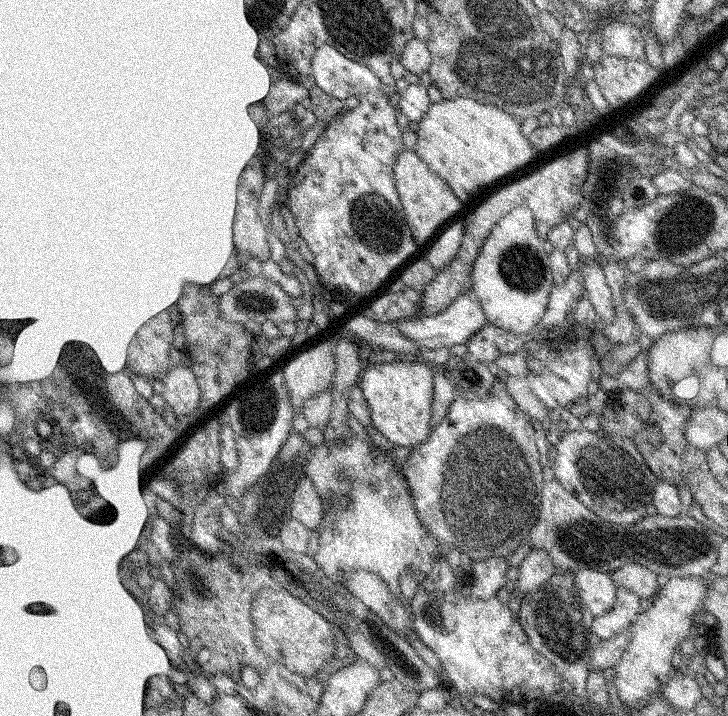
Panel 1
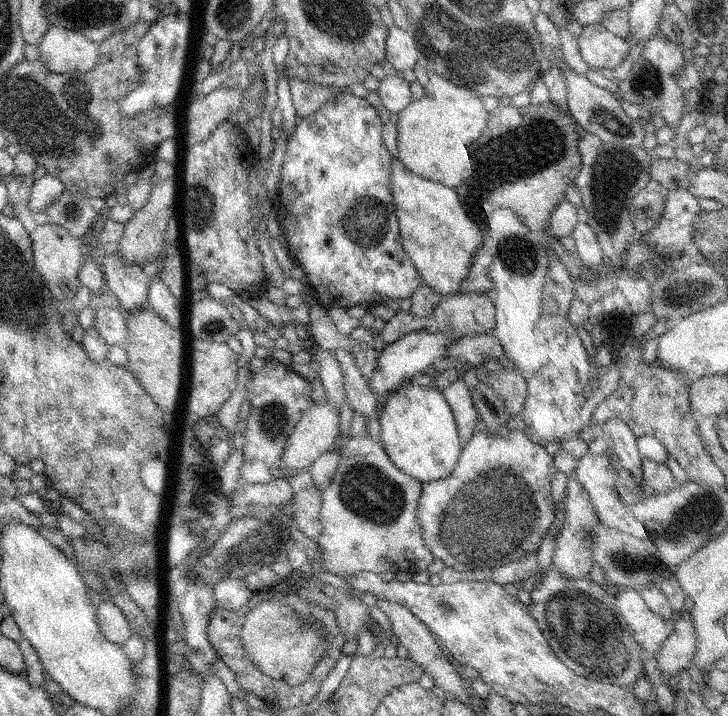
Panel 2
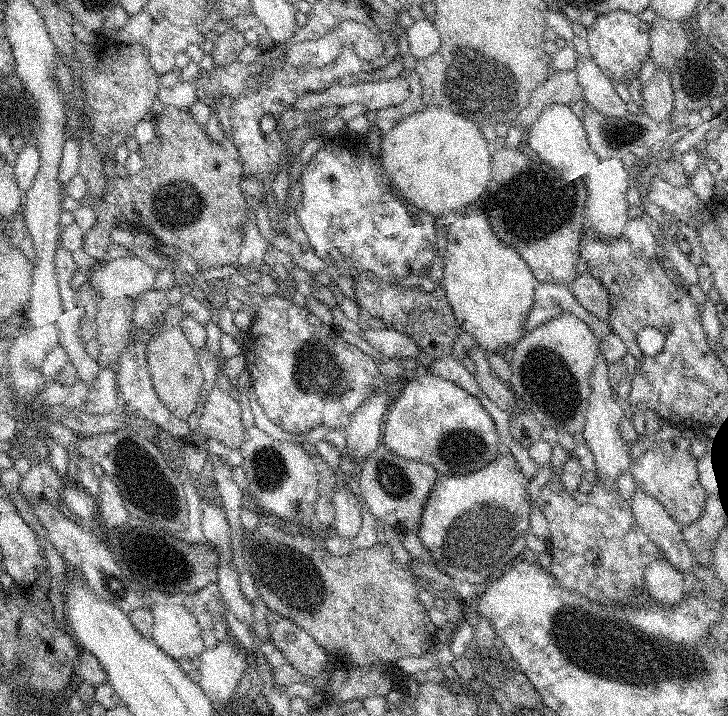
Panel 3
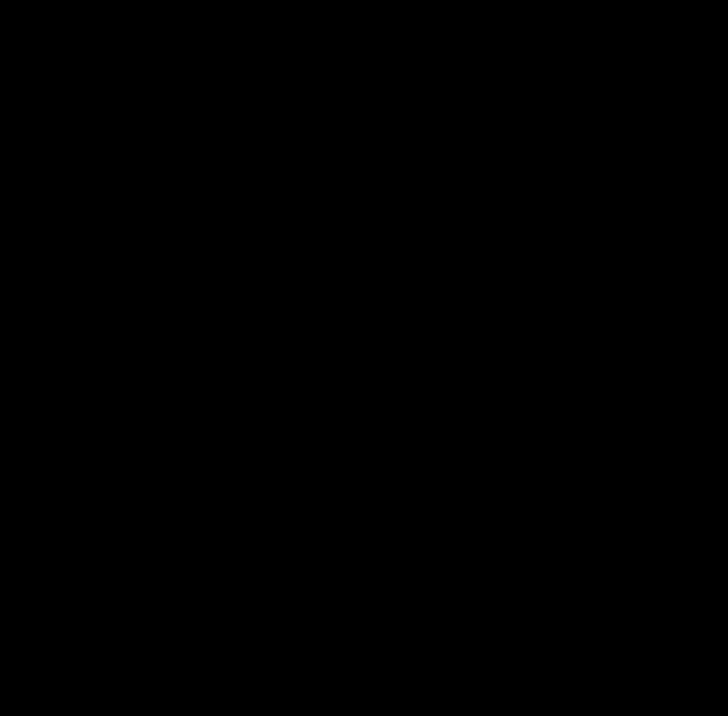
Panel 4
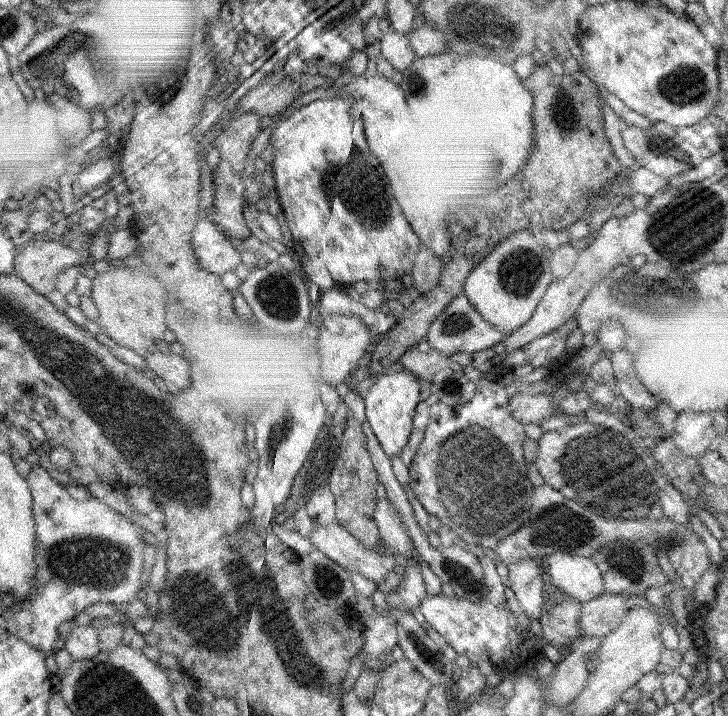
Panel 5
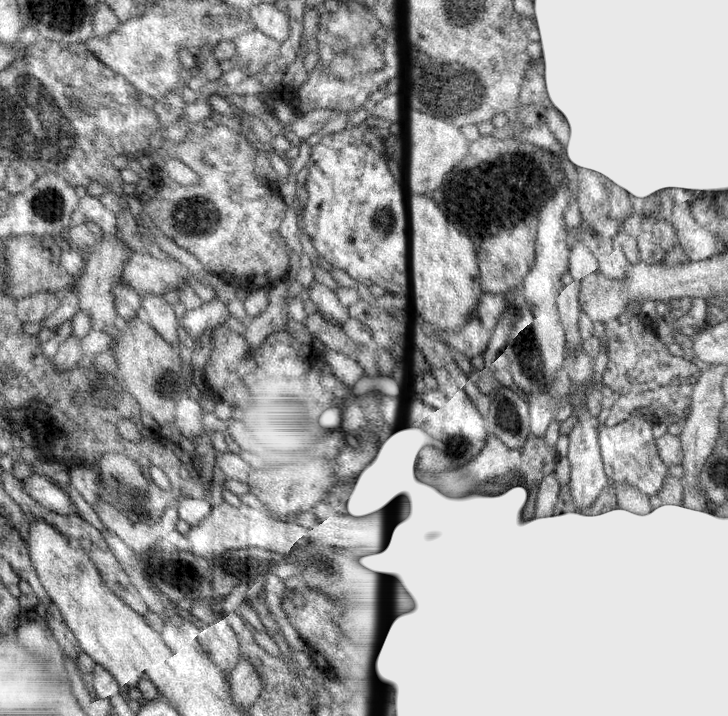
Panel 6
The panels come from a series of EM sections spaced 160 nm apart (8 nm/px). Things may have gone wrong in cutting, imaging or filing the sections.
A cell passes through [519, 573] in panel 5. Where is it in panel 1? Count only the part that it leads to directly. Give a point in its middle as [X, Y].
[538, 566]

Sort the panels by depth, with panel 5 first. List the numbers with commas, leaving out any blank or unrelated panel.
5, 1, 2, 6, 3

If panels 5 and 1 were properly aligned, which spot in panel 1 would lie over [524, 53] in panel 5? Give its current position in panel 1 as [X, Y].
[535, 95]

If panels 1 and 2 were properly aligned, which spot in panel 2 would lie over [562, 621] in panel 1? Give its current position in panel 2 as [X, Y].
[575, 633]

